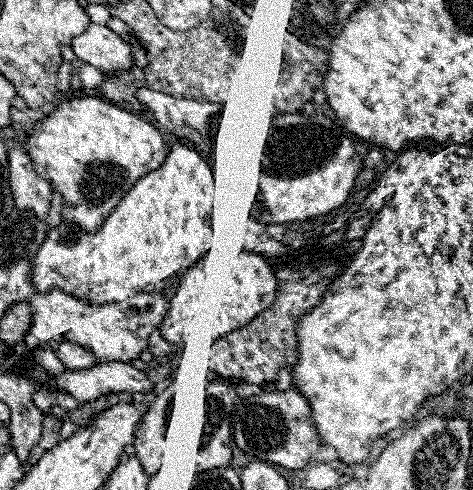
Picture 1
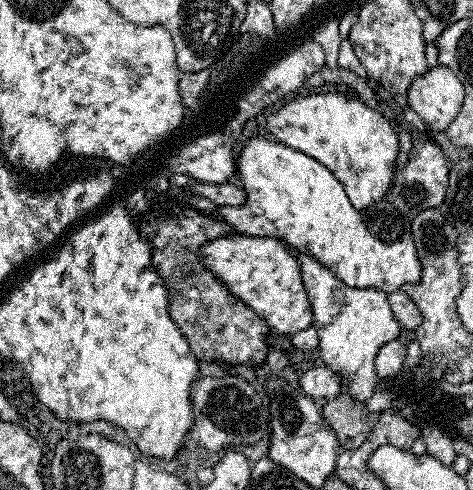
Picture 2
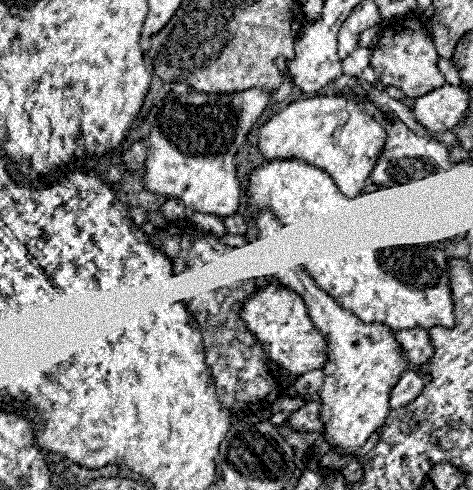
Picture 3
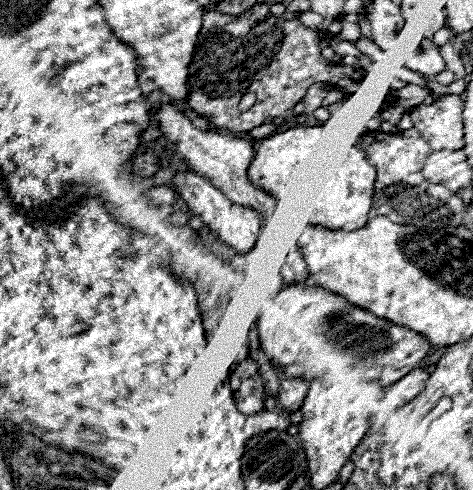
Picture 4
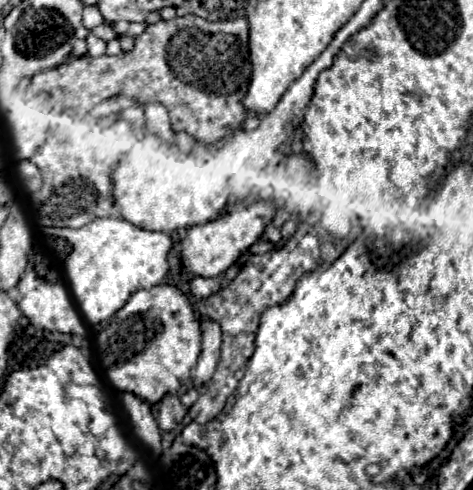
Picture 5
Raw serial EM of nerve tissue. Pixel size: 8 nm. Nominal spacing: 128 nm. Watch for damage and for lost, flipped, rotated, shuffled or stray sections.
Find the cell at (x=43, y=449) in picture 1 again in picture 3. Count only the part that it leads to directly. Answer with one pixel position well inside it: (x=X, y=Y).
(x=445, y=478)

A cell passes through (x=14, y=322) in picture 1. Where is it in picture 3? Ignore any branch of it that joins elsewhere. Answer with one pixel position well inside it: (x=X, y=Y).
(x=415, y=348)

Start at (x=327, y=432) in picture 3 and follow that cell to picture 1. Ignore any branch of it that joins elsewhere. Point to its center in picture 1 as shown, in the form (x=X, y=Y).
(x=115, y=326)

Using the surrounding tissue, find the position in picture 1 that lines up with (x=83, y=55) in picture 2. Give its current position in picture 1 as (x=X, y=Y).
(x=429, y=69)

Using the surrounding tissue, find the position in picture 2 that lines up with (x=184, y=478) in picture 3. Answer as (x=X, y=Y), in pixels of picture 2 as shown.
(x=169, y=441)

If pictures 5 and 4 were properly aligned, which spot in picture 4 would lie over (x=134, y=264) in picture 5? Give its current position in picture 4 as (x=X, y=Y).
(x=344, y=265)

